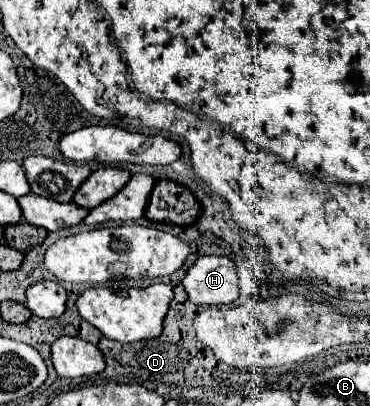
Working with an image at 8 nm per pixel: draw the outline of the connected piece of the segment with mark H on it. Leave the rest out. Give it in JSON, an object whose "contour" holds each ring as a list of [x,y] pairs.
{"contour":[[[200,256],[186,272],[182,286],[194,304],[230,304],[238,298],[236,266],[224,256]]]}

